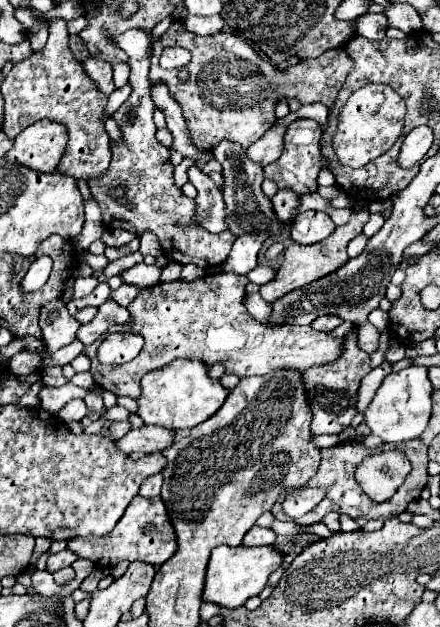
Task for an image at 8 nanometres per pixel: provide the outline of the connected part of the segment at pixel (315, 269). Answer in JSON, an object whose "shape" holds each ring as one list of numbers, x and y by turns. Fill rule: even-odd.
{"shape":[[359,209,359,211,355,211,355,213,351,215,349,223,343,225,343,227,337,227,337,229,331,233,331,237,327,237,327,239,323,239,323,241,315,243,315,245,299,245,299,243,289,245,289,247,285,249,285,253,283,253,283,263,281,263,281,267,277,269,273,281,269,281,269,283,265,283,265,285,259,287,261,297,263,297,267,303,277,301,279,297,287,295,289,291,295,291,295,289,299,289,299,287,303,287,303,285,309,285,311,281,315,281,315,279,319,279,319,277,323,277,323,275,339,269,339,267,349,259,349,257,347,257,347,251,345,251,345,249,347,249,347,243,349,243,353,237,361,235,363,225,365,225,367,221,369,221,369,211,367,211,367,209]]}

